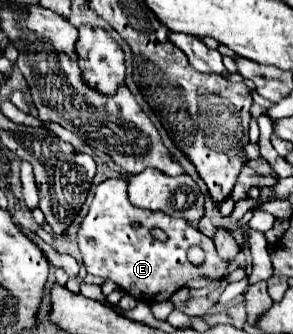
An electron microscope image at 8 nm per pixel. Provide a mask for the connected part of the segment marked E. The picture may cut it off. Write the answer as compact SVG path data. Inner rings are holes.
M108 178L96 188L90 212L80 224L78 242L88 274L110 278L124 292L146 304L168 300L190 280L210 278L212 282L216 282L226 276L228 268L228 264L216 254L212 238L204 236L186 220L162 216L162 212L138 212L138 208L134 208L126 196L124 178ZM136 222L140 222L138 228L134 228ZM154 228L164 230L168 234L168 240L156 240L152 236ZM90 240L94 240L94 246L90 244ZM190 246L200 246L206 252L206 260L202 266L194 266L188 262L186 252Z

